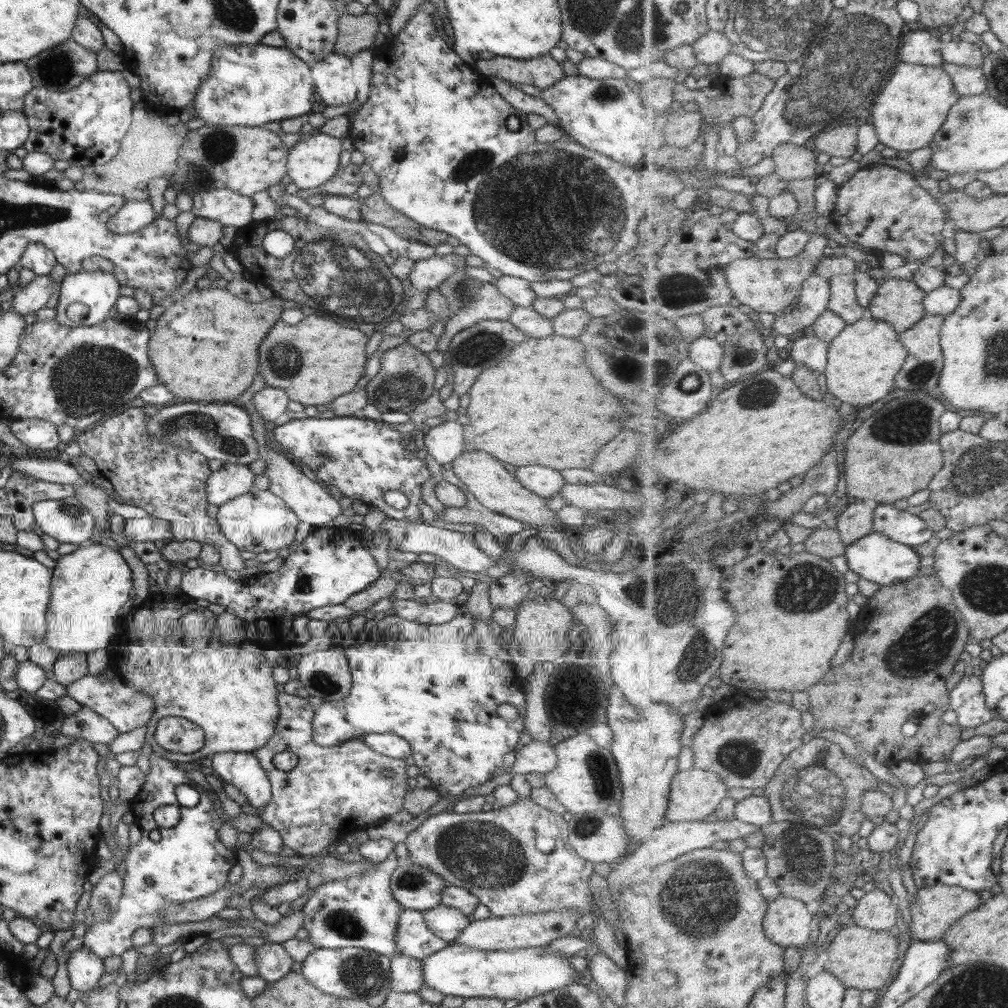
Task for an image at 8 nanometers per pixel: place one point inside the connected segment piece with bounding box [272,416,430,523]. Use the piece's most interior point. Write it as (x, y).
(362, 458)

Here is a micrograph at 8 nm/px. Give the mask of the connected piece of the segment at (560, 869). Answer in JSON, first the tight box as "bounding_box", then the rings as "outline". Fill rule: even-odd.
{"bounding_box":[404,797,594,918],"outline":[[[528,797],[517,798],[511,806],[500,807],[499,810],[490,810],[488,812],[467,812],[463,814],[455,814],[452,811],[442,811],[435,816],[429,816],[424,822],[421,823],[413,832],[407,835],[404,841],[409,854],[407,864],[417,865],[423,869],[431,871],[437,875],[442,882],[456,887],[461,887],[467,890],[469,894],[476,896],[478,902],[485,905],[493,918],[501,918],[505,916],[521,916],[522,914],[537,914],[541,912],[551,912],[558,910],[578,910],[578,916],[581,917],[588,911],[594,911],[590,904],[592,900],[592,892],[588,882],[590,881],[591,874],[593,874],[593,864],[587,861],[584,857],[579,857],[568,845],[568,823],[564,822],[561,814],[555,811],[546,810],[546,808],[539,807],[534,804]]]}

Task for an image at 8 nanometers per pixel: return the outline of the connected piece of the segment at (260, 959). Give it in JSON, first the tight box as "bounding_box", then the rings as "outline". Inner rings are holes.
{"bounding_box":[252,943,293,982],"outline":[[[277,943],[252,947],[252,953],[256,975],[265,982],[278,981],[284,974],[291,971],[291,966],[293,966],[292,958]]]}

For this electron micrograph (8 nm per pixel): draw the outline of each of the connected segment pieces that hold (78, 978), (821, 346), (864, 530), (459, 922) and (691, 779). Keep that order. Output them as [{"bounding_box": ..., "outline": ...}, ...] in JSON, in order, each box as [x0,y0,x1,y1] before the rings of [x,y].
[{"bounding_box":[66,946,105,993],"outline":[[[83,946],[69,953],[66,969],[70,988],[74,988],[79,993],[105,980],[102,959]]]},{"bounding_box":[788,336,831,374],"outline":[[[807,336],[806,338],[796,337],[788,351],[790,359],[795,364],[802,362],[809,369],[820,374],[826,372],[829,348],[831,348],[831,343],[815,336]]]},{"bounding_box":[836,501,875,546],"outline":[[[861,501],[851,503],[841,513],[837,518],[836,528],[847,546],[875,531],[874,513],[874,509],[867,507]]]},{"bounding_box":[420,903,469,944],"outline":[[[439,903],[433,908],[420,911],[429,933],[443,940],[446,944],[455,942],[459,932],[469,924],[466,915],[456,908]]]},{"bounding_box":[667,768,729,822],"outline":[[[693,768],[682,770],[674,776],[671,786],[671,810],[667,812],[667,820],[683,822],[683,820],[701,821],[713,814],[728,797],[729,788],[723,779],[711,770]]]}]

